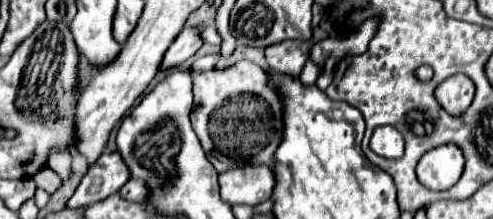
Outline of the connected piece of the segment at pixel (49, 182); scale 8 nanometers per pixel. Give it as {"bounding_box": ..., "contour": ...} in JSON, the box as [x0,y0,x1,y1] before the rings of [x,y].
{"bounding_box":[32,168,62,194],"contour":[[[44,168],[42,172],[38,172],[32,180],[36,182],[36,186],[38,186],[38,188],[46,190],[48,194],[54,194],[54,192],[62,186],[60,176],[58,176],[54,170],[50,170],[50,168]]]}

